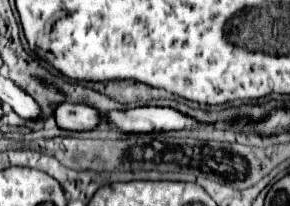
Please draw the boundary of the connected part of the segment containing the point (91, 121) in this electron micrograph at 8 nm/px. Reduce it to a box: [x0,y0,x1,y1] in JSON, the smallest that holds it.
[54,102,104,130]

